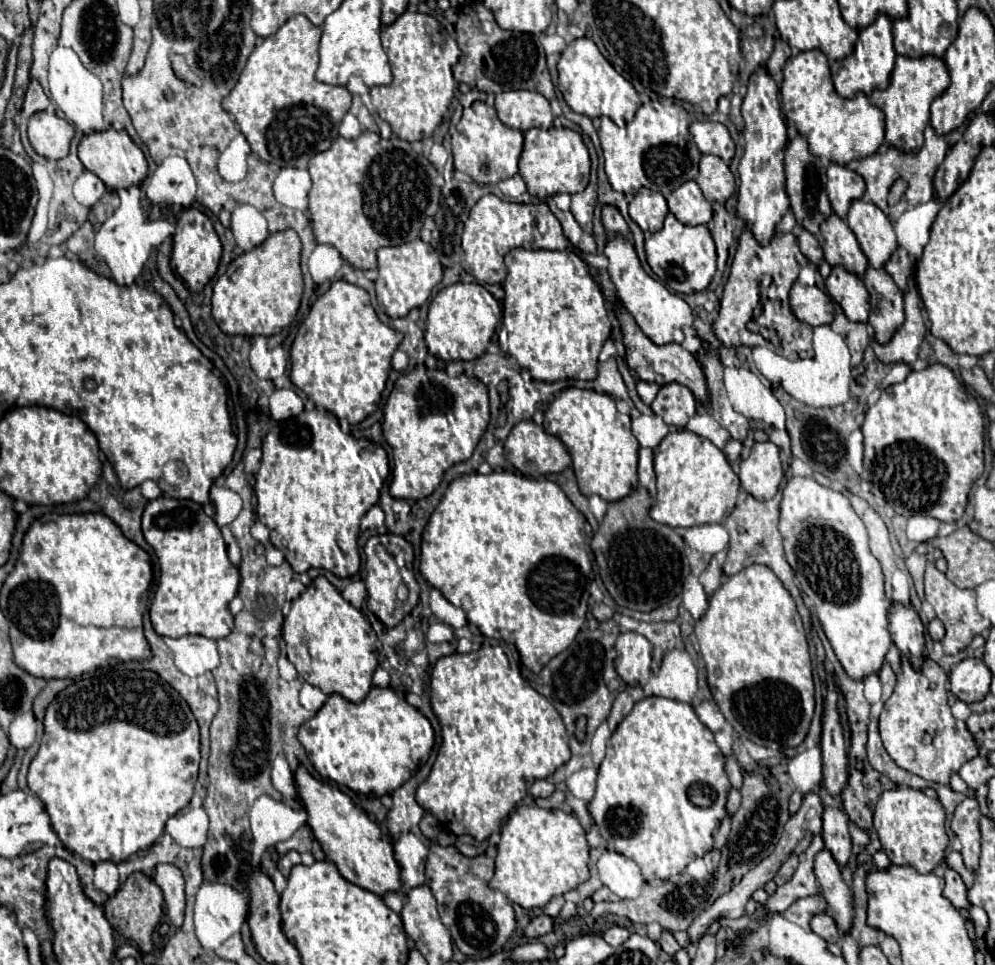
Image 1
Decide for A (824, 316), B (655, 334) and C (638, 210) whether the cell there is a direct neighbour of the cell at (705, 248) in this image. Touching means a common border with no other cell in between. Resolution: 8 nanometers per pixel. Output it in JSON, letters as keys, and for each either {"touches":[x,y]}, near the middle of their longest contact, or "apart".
{"A":"apart","B":{"touches":[670,289]},"C":{"touches":[662,224]}}

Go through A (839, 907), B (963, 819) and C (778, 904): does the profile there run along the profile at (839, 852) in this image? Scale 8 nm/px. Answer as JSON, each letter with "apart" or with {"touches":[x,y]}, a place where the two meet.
{"A":{"touches":[833,857]},"B":"apart","C":{"touches":[823,839]}}

